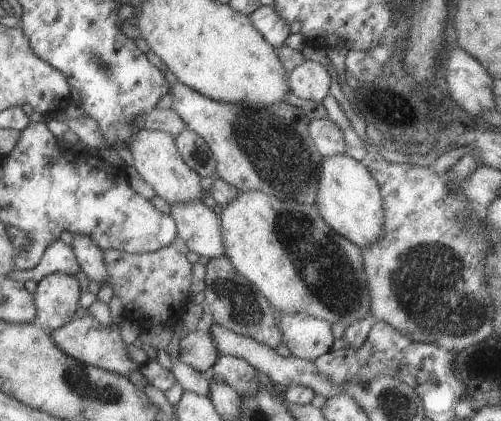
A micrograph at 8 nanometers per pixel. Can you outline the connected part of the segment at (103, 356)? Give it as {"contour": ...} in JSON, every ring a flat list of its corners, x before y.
{"contour":[[77,314,69,323,56,330,51,330,49,336,52,337,55,345,62,352,65,352,77,362,95,366,127,378,131,371,139,370,142,365,129,357,126,344,123,342,119,330,120,326,117,324,112,323,110,326,104,327,92,315,80,317]]}

